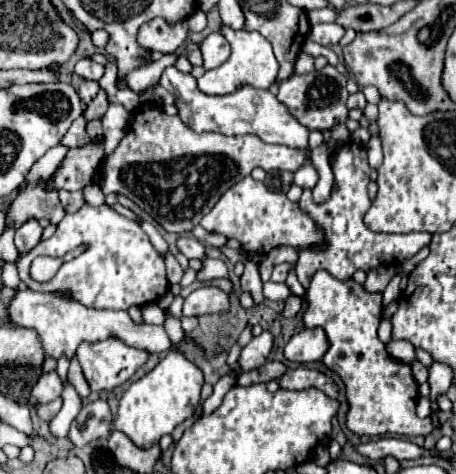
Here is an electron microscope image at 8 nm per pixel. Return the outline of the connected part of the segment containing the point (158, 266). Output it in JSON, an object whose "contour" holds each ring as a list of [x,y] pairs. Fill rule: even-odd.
{"contour":[[[85,204],[77,212],[67,214],[57,224],[55,234],[49,240],[39,242],[27,256],[23,256],[17,268],[19,268],[19,278],[31,290],[35,292],[69,290],[81,304],[87,304],[91,308],[109,308],[109,310],[129,310],[131,306],[143,308],[151,302],[161,300],[169,290],[163,256],[153,248],[149,236],[137,222],[119,216],[107,204],[97,208]],[[79,246],[85,246],[85,252],[67,258],[67,254]],[[37,256],[51,256],[63,260],[55,278],[45,284],[39,284],[29,276],[29,266]]]}

